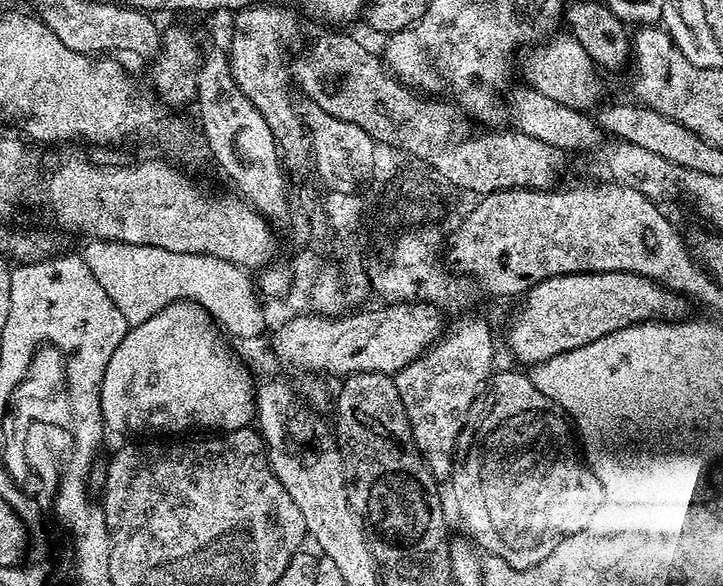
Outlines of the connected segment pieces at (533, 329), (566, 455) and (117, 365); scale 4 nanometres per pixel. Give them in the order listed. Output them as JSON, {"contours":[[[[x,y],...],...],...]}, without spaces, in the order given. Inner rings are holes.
{"contours":[[[[579,272],[551,276],[532,285],[523,293],[520,305],[508,324],[508,348],[527,366],[535,366],[544,359],[589,344],[627,324],[643,323],[651,318],[680,318],[685,315],[689,301],[680,293],[665,287],[657,280],[634,272]]],[[[500,370],[493,371],[486,387],[476,397],[471,410],[468,411],[464,429],[460,432],[456,443],[456,461],[452,464],[451,484],[452,496],[456,499],[457,510],[460,511],[460,520],[464,523],[465,530],[469,532],[467,535],[470,537],[471,543],[481,553],[502,558],[502,562],[515,568],[529,568],[542,562],[542,558],[546,558],[546,554],[550,554],[550,550],[554,550],[554,546],[558,546],[558,542],[562,542],[562,538],[566,538],[580,529],[584,516],[602,496],[600,483],[588,469],[585,457],[574,439],[569,417],[560,411],[554,401],[546,398],[546,394],[542,394],[542,390],[538,390],[538,386],[534,386],[531,375],[524,373],[523,376],[520,372],[500,372]]],[[[175,300],[146,322],[129,327],[102,378],[100,405],[105,429],[112,433],[124,432],[127,428],[132,432],[149,428],[152,432],[184,434],[187,428],[212,428],[208,430],[223,434],[249,427],[256,415],[254,381],[247,366],[228,349],[227,342],[207,310],[191,300]]]]}

